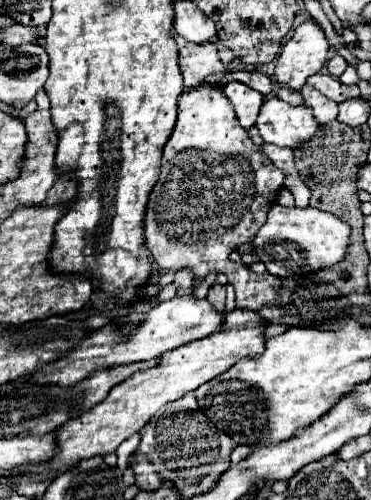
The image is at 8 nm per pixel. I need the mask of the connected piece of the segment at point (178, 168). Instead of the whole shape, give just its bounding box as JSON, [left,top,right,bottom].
[145,85,285,311]

